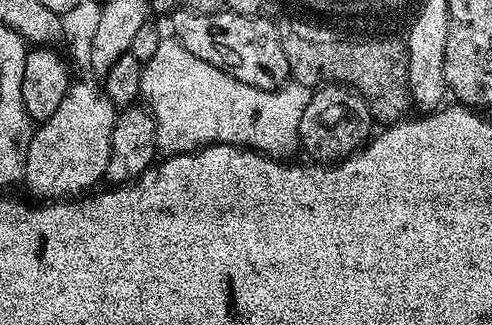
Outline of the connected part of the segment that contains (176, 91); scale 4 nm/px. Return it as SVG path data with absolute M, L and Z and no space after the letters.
M163 37L155 57L142 66L141 94L153 113L155 137L162 152L186 155L213 143L229 143L284 160L298 150L299 121L311 91L292 81L273 91L255 89L255 85L247 85L195 57L177 38Z

